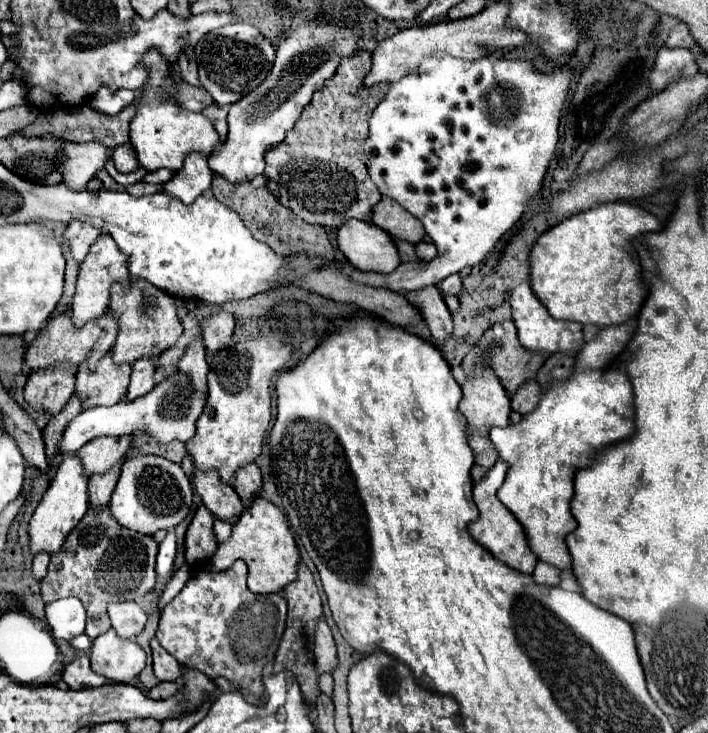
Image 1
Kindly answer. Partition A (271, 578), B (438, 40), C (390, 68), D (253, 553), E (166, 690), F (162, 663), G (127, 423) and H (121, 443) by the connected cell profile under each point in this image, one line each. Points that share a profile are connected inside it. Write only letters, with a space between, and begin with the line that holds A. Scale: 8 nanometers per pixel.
A D
B C
E
F
G
H

